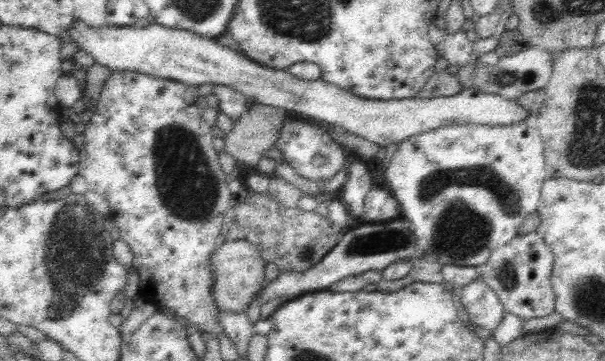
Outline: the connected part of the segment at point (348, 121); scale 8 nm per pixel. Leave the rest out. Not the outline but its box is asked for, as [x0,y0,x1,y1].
[56,17,535,148]

